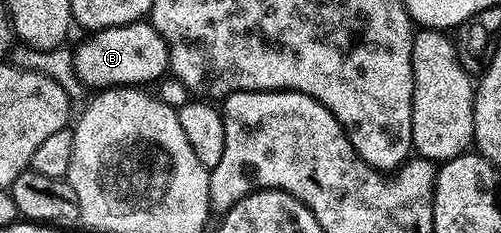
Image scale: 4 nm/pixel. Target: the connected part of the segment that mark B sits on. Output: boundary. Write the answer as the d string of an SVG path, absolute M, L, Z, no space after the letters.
M150 21L126 23L120 27L105 27L86 36L88 39L74 48L75 68L79 78L91 89L154 84L168 74L170 55L167 42Z

